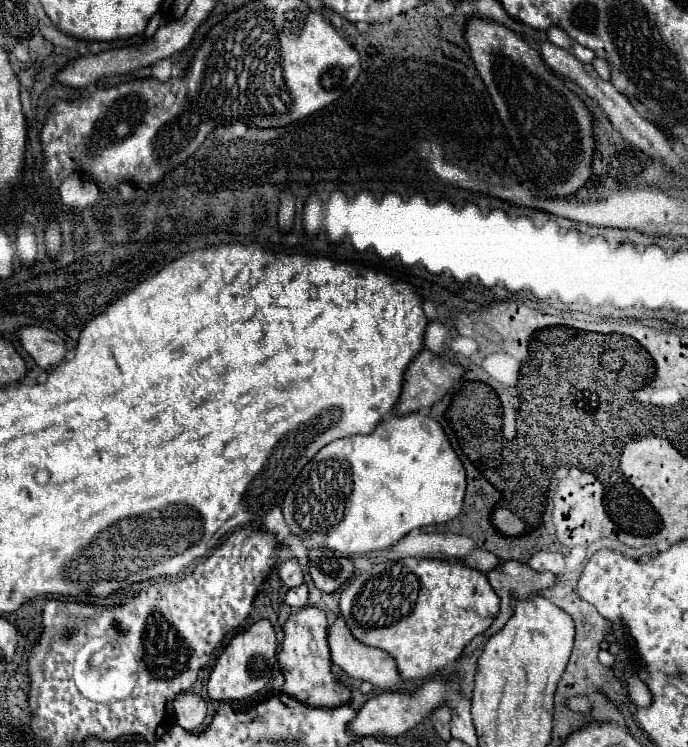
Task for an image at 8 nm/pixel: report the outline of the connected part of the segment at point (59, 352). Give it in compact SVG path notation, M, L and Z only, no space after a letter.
M35 325L21 327L17 331L17 337L23 345L23 349L35 359L35 363L41 369L47 369L49 365L59 363L65 357L65 343L51 331Z

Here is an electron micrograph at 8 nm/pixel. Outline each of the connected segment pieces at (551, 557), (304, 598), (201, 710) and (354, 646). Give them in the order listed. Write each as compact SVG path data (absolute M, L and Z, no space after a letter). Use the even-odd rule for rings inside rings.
M539 551L529 559L529 567L533 567L535 571L551 571L557 575L565 569L565 557L561 553Z
M307 583L289 589L287 595L285 595L285 601L287 601L291 607L295 607L295 609L305 607L305 605L309 603L309 587L307 587Z
M185 693L179 695L175 701L175 717L185 731L197 731L205 721L205 713L207 713L205 701L199 695Z
M337 617L333 621L333 625L329 627L329 647L331 647L333 665L341 667L349 677L369 681L377 691L399 693L401 675L397 671L395 659L389 653L381 651L381 649L373 649L373 647L365 647L363 643L357 643L357 639L353 639L353 635L349 633L349 629L347 629L347 625L345 625L345 621L341 617Z

